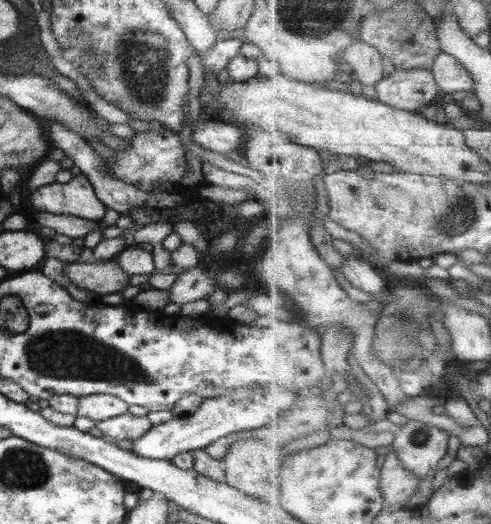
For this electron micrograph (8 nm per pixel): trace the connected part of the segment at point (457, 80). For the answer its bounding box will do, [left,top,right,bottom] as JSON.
[433,53,475,97]

